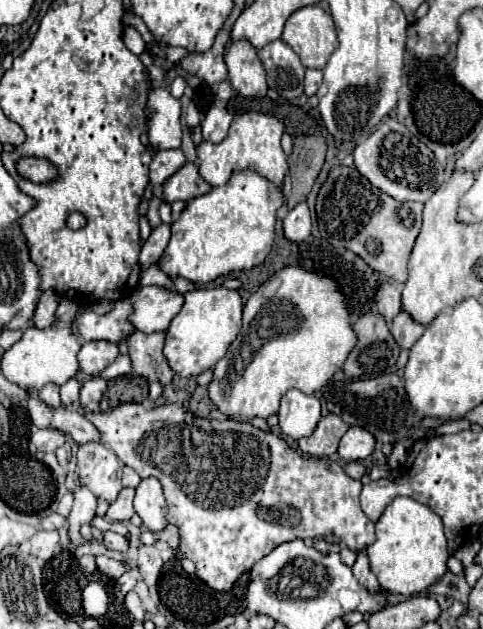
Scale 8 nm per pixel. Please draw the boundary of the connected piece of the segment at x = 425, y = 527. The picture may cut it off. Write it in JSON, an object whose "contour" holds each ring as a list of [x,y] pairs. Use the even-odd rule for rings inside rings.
{"contour":[[[399,496],[385,508],[375,524],[375,532],[377,540],[367,546],[365,552],[383,590],[401,596],[413,596],[429,590],[445,576],[447,558],[451,552],[443,534],[443,522],[429,506],[423,506],[413,498]]]}

